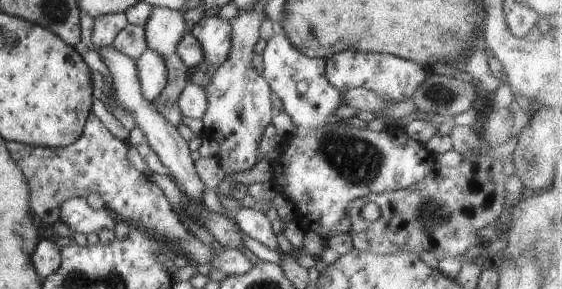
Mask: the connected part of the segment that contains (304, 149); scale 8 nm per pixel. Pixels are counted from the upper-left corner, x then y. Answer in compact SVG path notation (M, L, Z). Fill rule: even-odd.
M277 29L275 35L270 37L266 42L267 45L262 51L262 61L264 62L264 69L262 69L263 77L269 82L270 88L272 89L273 96L282 101L284 106L284 112L290 116L290 119L294 123L294 131L291 134L288 134L284 138L284 145L282 145L282 153L278 155L277 159L270 161L272 169L272 178L271 181L276 189L276 191L283 195L284 198L289 199L294 204L294 215L293 219L301 226L302 230L307 233L310 230L317 232L322 236L324 240L328 240L332 237L335 237L339 234L346 234L351 231L351 222L350 217L347 217L347 209L358 199L364 199L372 194L382 194L385 192L394 192L397 190L402 190L403 188L408 188L410 185L418 183L428 176L428 173L433 172L437 166L435 164L436 157L435 155L430 154L425 148L424 144L421 142L411 139L402 129L397 127L388 126L378 133L378 131L371 131L368 128L358 125L358 123L347 126L343 121L336 115L336 111L341 107L343 103L343 93L341 90L338 90L336 86L330 84L327 79L326 74L326 65L327 61L324 58L310 58L301 53L294 45L292 44L291 38L280 29Z

